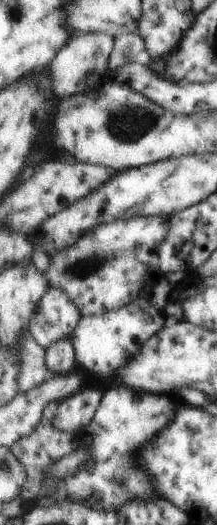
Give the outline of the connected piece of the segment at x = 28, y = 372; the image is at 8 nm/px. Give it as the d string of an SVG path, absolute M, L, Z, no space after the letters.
M31 331L19 340L19 352L21 352L19 391L22 393L42 385L53 372L47 364L48 349L37 342Z

